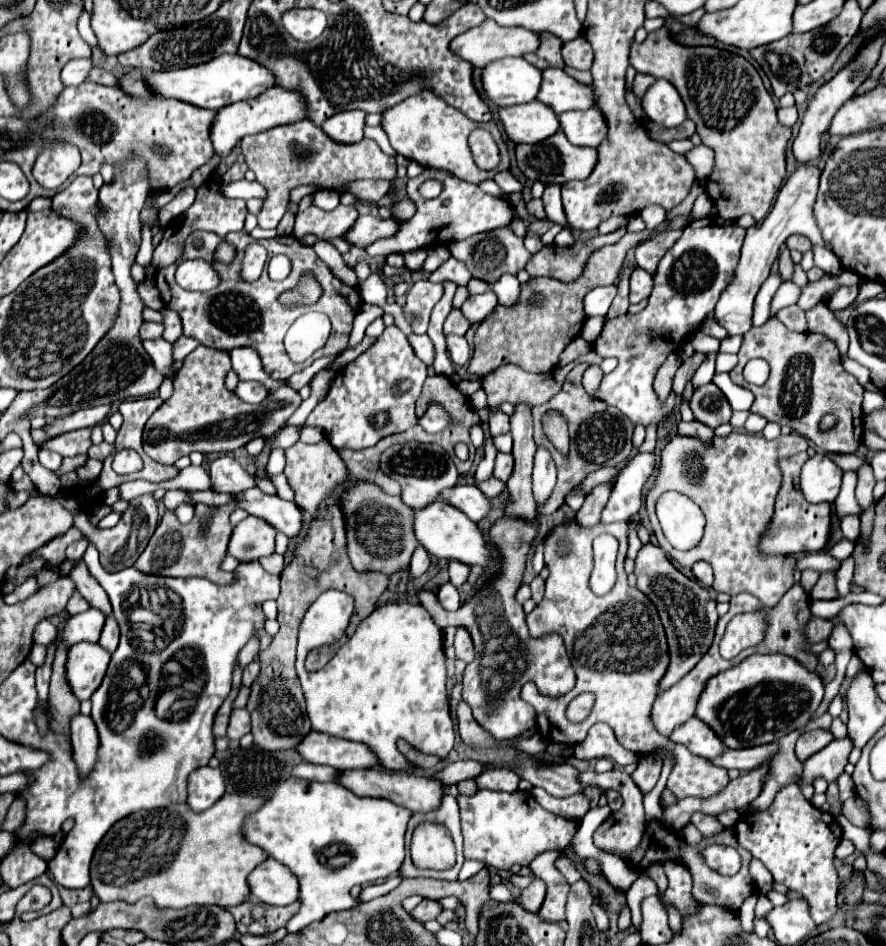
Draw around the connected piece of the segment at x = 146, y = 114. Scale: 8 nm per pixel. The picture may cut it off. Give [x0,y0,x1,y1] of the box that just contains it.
[55,81,215,193]

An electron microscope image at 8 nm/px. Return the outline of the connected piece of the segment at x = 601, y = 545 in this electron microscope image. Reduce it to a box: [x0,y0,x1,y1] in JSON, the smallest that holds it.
[591,535,617,595]

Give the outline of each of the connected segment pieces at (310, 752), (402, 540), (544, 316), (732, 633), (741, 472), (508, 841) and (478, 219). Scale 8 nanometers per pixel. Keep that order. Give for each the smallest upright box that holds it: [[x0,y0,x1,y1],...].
[[297,731,379,769],[341,483,419,575],[467,231,647,379],[719,611,765,659],[645,431,807,607],[457,791,577,871],[367,169,517,257]]

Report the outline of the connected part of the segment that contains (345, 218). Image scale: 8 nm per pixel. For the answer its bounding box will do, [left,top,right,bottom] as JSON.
[293,205,359,239]

